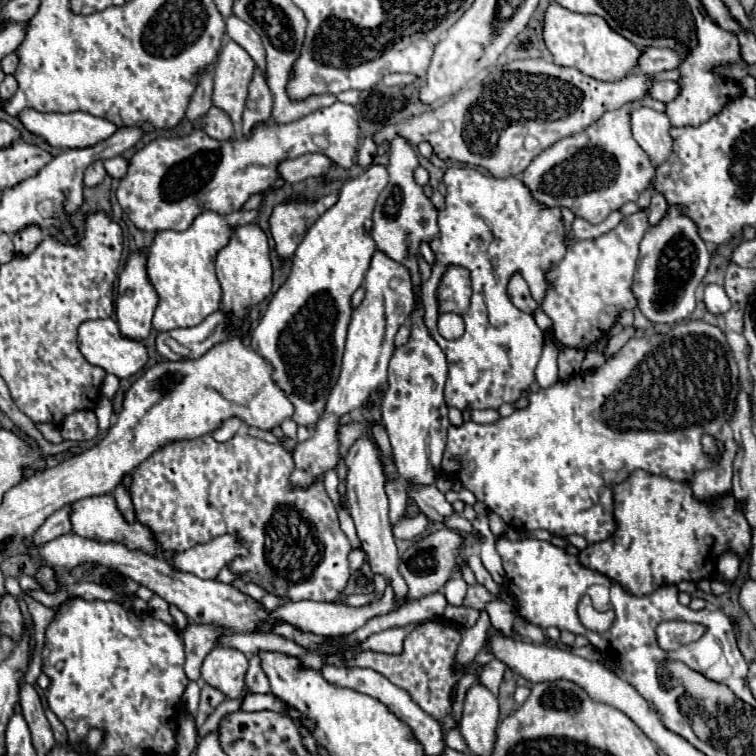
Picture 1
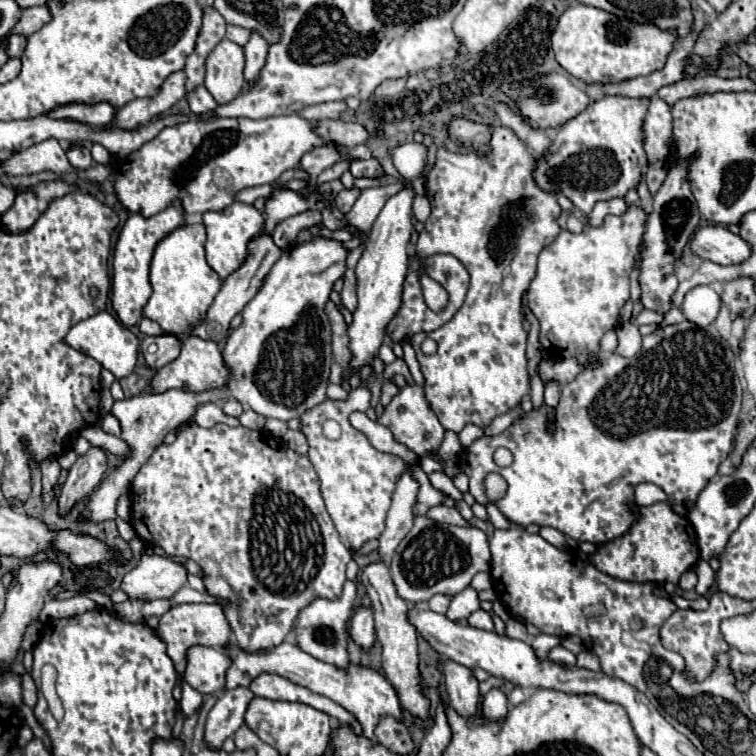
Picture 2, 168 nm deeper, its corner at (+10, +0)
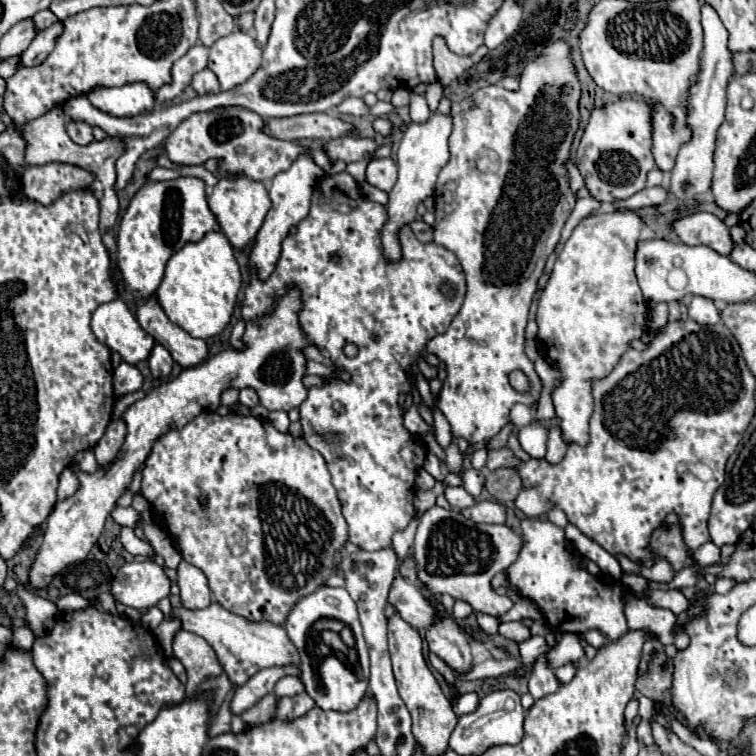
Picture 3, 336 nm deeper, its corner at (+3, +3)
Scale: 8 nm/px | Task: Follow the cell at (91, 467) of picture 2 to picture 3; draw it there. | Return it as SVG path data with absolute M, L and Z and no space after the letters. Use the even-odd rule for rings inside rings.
M122 419L110 421L104 437L94 447L94 455L96 455L100 467L108 465L116 457L116 453L120 451L122 443L124 443L124 437L126 437L126 425L124 425L124 421Z

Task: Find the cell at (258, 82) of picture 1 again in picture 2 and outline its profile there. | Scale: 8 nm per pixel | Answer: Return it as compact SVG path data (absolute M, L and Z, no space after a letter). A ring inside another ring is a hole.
M251 32L251 38L243 50L245 50L245 84L249 86L257 82L257 76L265 66L265 56L269 46L257 32Z

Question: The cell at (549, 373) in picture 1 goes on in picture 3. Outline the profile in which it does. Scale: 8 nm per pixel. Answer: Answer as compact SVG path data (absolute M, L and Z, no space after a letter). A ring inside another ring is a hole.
M532 421L530 425L522 427L520 433L518 433L522 449L530 457L534 457L534 459L544 459L544 453L546 453L546 441L544 441L544 437L548 437L546 427L542 423L538 423L538 421Z

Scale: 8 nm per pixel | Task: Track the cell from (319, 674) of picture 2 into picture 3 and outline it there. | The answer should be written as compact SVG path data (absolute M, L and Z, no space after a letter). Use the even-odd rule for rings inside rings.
M170 595L170 605L170 617L178 619L184 631L196 633L208 641L208 645L216 653L216 659L220 661L234 685L244 685L260 669L300 663L296 647L288 639L286 629L282 625L272 625L270 621L248 621L246 617L236 617L236 613L230 613L228 609L216 603L210 603L206 609L186 609L180 601L180 595Z

